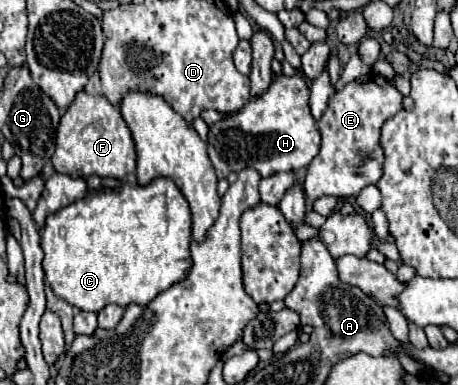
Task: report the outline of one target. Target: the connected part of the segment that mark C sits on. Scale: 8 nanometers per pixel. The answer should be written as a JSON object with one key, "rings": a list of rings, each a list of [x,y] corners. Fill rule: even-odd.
{"rings":[[[155,178],[149,184],[141,186],[131,186],[127,182],[121,182],[119,188],[105,188],[105,190],[95,190],[85,194],[81,200],[77,200],[75,204],[61,208],[55,214],[47,216],[47,224],[41,230],[41,248],[45,252],[45,260],[43,260],[43,270],[45,270],[45,278],[49,282],[49,286],[55,290],[55,294],[59,294],[63,300],[71,302],[71,306],[77,306],[85,312],[99,312],[103,306],[107,304],[117,304],[117,306],[129,306],[129,304],[139,304],[139,306],[147,306],[147,302],[151,302],[159,292],[167,290],[169,286],[187,280],[189,276],[189,268],[191,268],[191,252],[189,252],[189,242],[191,242],[191,210],[189,204],[185,200],[185,196],[181,194],[181,190],[177,188],[177,184],[171,178]]]}

